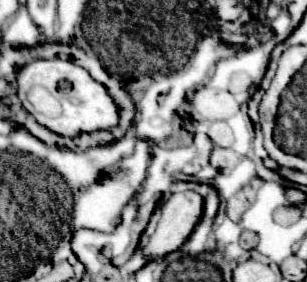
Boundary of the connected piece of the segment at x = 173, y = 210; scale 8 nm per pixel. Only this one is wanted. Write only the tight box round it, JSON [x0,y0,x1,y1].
[143,190,203,258]

